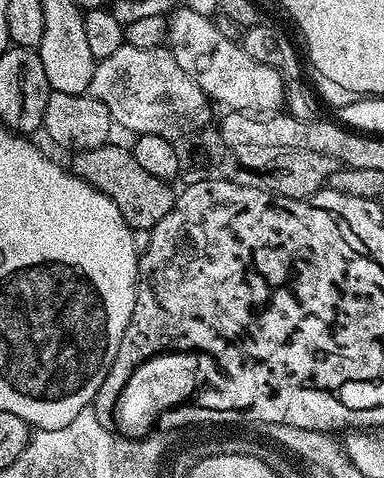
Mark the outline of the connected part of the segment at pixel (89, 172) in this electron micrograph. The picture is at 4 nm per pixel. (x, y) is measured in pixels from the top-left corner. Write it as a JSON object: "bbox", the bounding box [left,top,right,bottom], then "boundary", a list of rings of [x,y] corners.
{"bbox":[71,141,175,233],"boundary":[[[110,141],[101,147],[76,152],[72,156],[73,164],[71,170],[84,181],[89,183],[97,191],[103,194],[119,209],[119,213],[125,218],[125,223],[134,232],[148,233],[153,230],[167,213],[171,213],[175,191],[172,191],[170,184],[159,177],[151,177],[135,161],[132,150],[128,146],[116,147],[116,142]]]}

